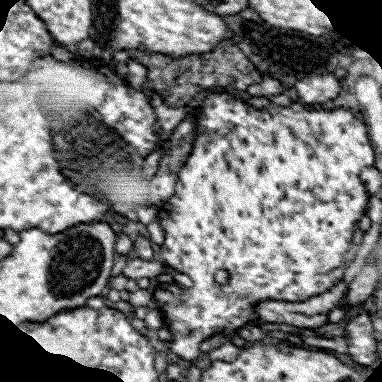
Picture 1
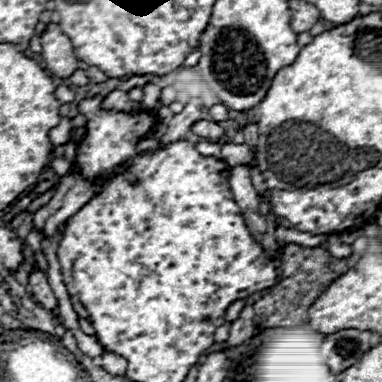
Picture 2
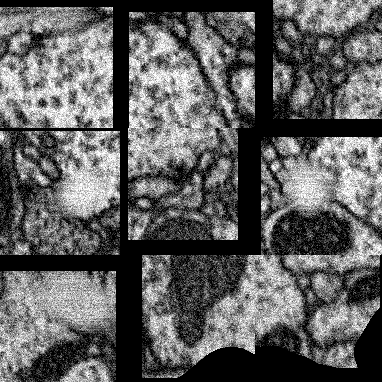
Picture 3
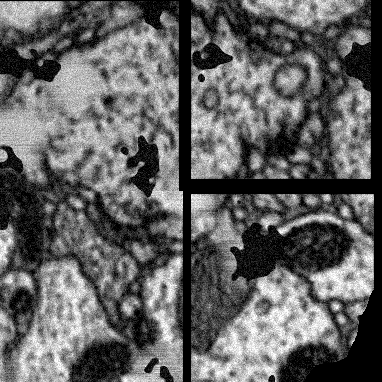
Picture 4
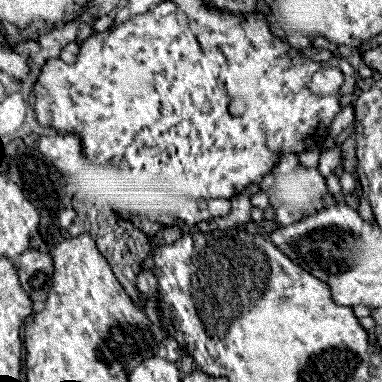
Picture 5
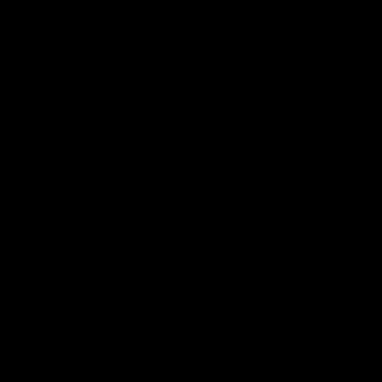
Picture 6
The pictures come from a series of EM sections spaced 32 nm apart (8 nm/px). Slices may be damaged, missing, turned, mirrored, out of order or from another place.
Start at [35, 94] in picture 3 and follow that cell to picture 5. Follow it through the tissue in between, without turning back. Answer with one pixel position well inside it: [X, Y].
[157, 99]

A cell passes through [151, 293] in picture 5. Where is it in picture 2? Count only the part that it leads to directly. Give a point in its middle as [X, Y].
[337, 248]

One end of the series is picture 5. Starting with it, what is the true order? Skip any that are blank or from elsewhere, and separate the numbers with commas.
5, 4, 1, 2, 3

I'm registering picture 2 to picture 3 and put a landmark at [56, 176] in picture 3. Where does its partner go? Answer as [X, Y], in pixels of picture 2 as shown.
[239, 303]

